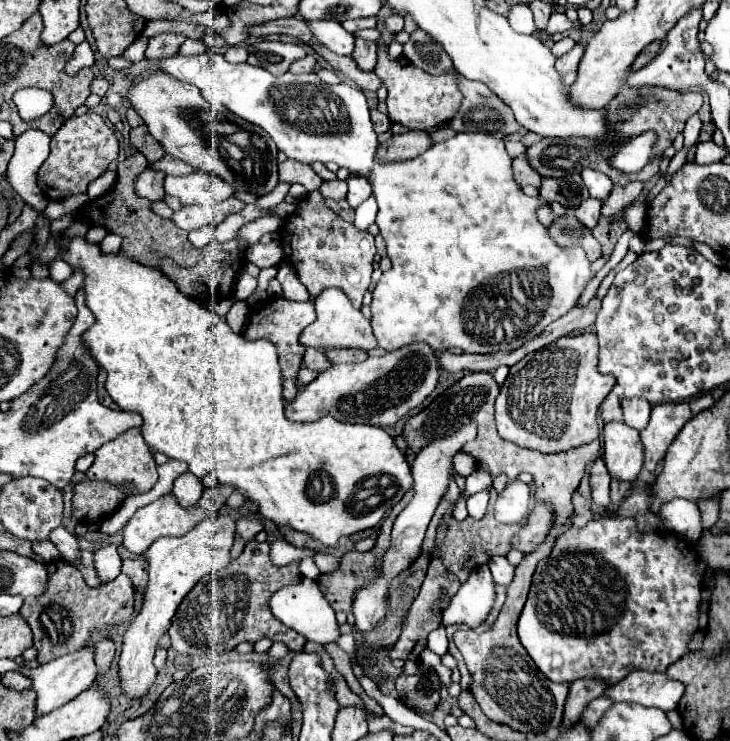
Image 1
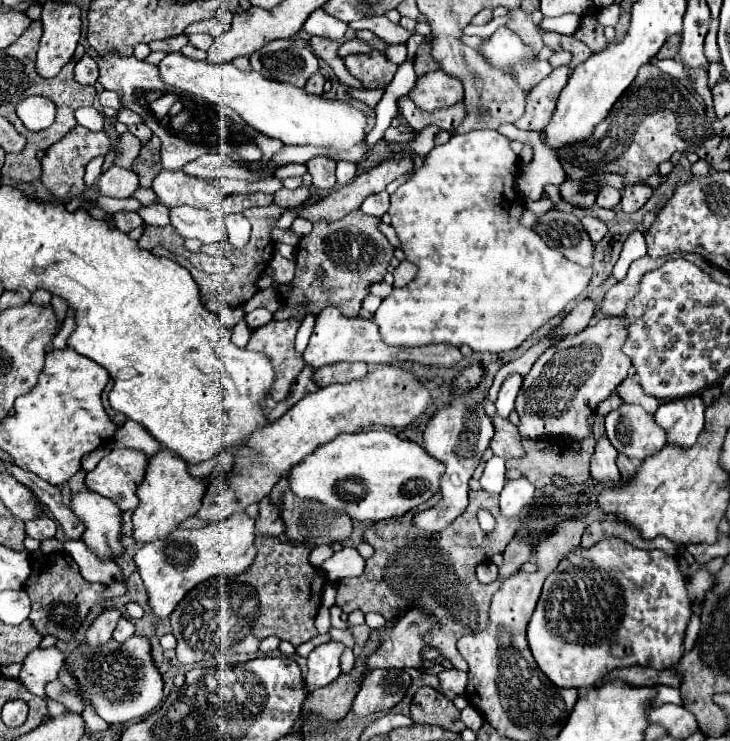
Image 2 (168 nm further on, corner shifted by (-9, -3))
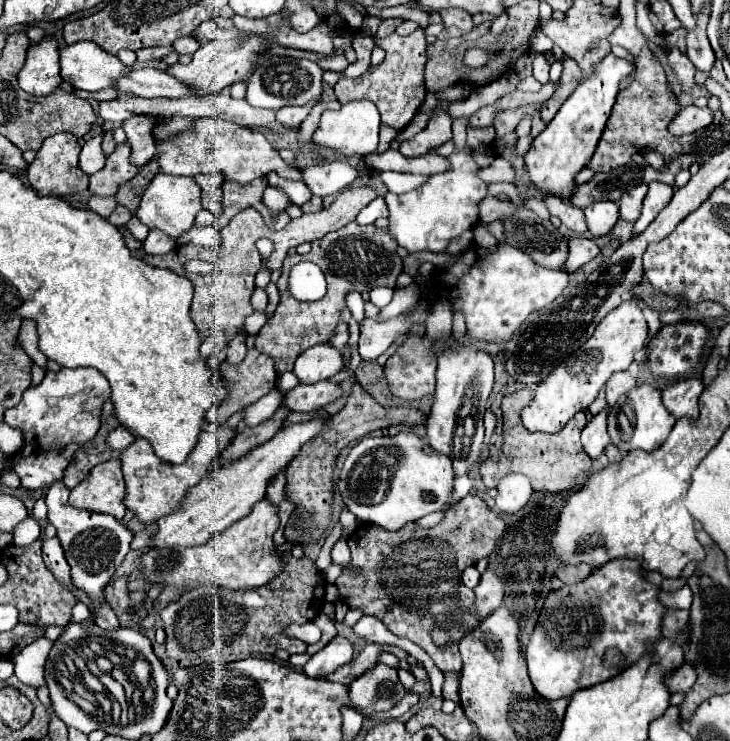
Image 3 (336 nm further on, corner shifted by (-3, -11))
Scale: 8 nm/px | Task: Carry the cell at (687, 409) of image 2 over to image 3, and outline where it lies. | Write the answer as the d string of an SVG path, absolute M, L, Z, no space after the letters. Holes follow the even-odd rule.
M701 371L695 373L691 379L677 381L675 385L669 385L663 389L663 405L675 419L697 419L699 409L697 401L703 393L701 383Z

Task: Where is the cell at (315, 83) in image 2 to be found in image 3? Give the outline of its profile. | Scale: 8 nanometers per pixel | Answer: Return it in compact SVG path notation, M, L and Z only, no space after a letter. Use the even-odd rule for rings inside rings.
M317 101L307 103L307 107L295 107L295 105L291 105L291 107L281 107L281 109L277 111L277 121L283 123L283 125L287 125L287 127L295 127L295 125L299 125L299 123L305 119L305 115L309 115L309 111L313 109L315 103L317 103Z

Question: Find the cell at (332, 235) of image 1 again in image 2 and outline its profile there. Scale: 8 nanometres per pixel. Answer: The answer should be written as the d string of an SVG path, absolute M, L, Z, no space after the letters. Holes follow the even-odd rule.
M357 209L357 225L315 223L307 237L301 237L297 245L297 271L291 283L279 287L279 297L285 305L305 305L291 313L293 319L303 321L309 313L317 317L325 307L337 307L345 317L355 317L361 309L361 301L369 295L373 283L383 281L387 267L393 259L393 245L379 231L379 217L369 217ZM323 269L323 279L315 277L315 271Z

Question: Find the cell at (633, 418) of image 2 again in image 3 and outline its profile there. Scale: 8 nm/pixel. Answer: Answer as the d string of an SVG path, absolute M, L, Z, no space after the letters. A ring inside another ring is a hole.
M647 385L635 387L627 395L623 395L613 407L609 407L609 413L607 413L607 431L609 431L611 443L625 453L633 449L653 451L661 447L663 441L669 437L673 425L675 425L675 419L665 411L661 403L661 393Z

